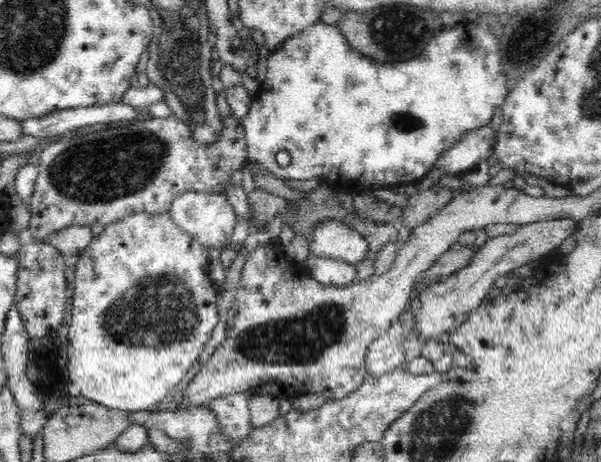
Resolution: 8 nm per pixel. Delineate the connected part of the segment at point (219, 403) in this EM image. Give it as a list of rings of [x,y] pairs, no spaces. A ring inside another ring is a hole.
[[[237,391],[237,393],[229,393],[225,397],[213,399],[208,405],[216,412],[219,425],[223,428],[223,432],[231,438],[231,440],[240,440],[244,438],[250,431],[250,414],[248,409],[248,401],[251,395],[247,392]]]

